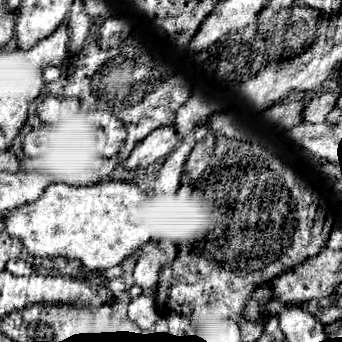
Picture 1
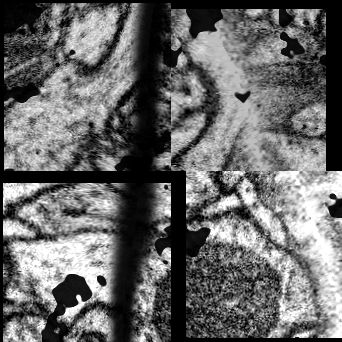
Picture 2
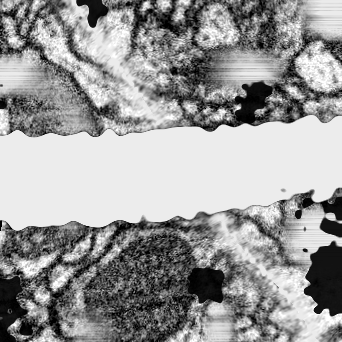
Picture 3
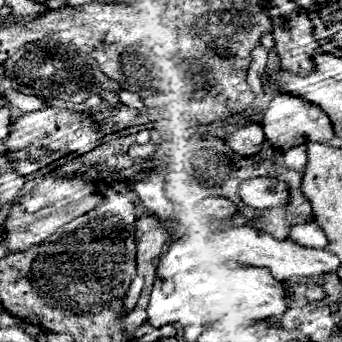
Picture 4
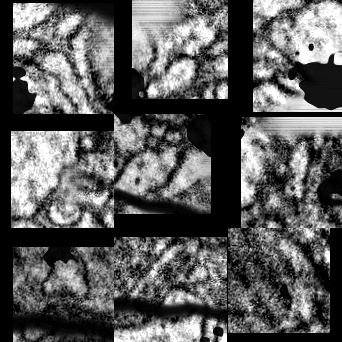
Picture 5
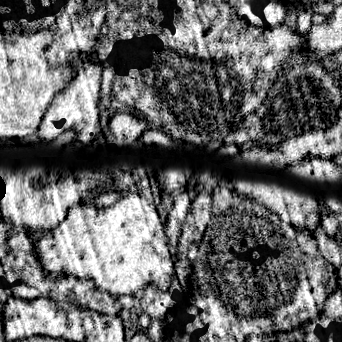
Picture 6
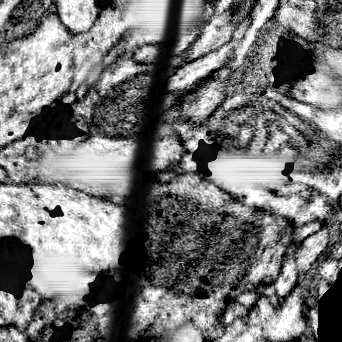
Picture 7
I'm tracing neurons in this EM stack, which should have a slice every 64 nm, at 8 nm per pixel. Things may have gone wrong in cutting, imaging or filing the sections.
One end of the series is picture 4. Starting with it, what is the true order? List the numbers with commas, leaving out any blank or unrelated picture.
4, 6, 1, 5, 3, 7, 2

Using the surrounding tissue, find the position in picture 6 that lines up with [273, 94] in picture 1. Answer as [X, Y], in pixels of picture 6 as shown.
[335, 146]

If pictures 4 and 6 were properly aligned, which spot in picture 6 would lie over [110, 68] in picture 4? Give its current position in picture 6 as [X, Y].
[249, 107]

